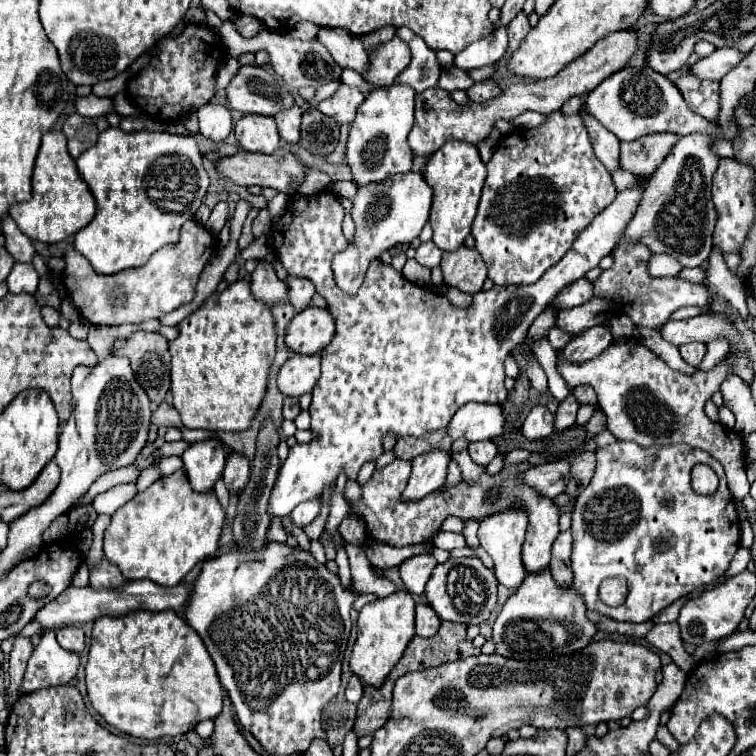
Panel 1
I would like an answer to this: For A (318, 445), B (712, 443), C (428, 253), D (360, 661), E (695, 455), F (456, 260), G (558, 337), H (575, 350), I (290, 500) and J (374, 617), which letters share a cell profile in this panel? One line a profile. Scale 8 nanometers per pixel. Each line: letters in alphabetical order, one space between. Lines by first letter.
A I
B
C
D J
E
F
G
H

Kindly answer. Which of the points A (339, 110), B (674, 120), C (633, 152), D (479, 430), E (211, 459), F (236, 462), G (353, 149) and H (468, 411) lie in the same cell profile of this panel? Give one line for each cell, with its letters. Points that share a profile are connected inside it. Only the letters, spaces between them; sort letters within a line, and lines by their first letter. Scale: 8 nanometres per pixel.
A
B
C
D H
E
F
G

